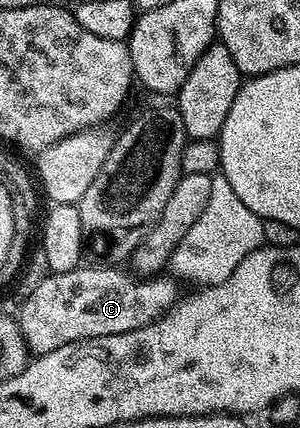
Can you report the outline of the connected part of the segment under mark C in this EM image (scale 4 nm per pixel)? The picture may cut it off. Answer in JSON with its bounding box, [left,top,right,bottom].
[16,264,180,355]

